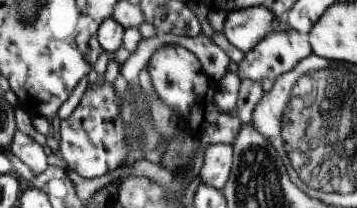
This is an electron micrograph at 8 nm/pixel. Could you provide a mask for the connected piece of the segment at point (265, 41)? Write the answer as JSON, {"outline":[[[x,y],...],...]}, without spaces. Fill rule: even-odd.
{"outline":[[[295,32],[269,33],[239,60],[235,74],[240,80],[274,80],[309,54],[312,54],[311,48],[295,38]]]}

